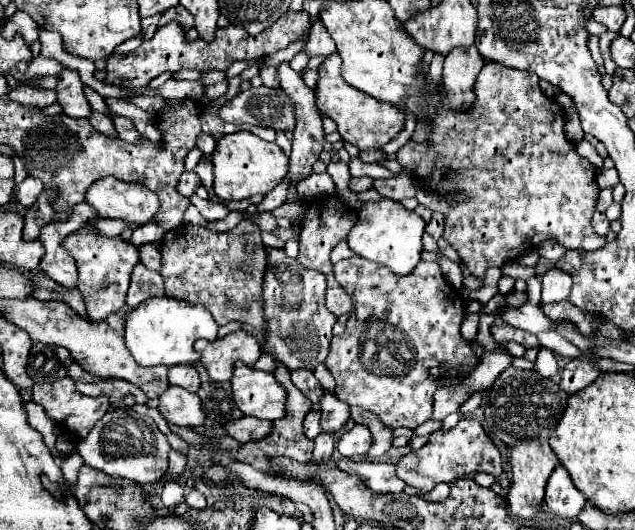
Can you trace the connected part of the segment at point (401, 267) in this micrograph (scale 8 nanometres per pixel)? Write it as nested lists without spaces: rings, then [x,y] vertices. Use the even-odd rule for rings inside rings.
[[[392,199],[366,201],[358,211],[358,223],[348,233],[350,249],[374,263],[380,263],[394,271],[396,275],[408,275],[420,261],[422,253],[422,235],[424,235],[424,219],[414,211],[408,211],[404,205]]]

